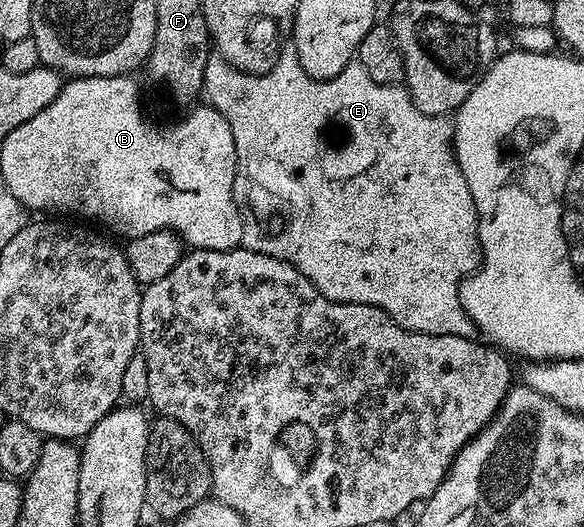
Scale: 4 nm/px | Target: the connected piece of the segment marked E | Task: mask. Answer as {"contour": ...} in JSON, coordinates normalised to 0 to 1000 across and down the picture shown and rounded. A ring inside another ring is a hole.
{"contour":[[[486,97],[466,135],[440,142],[414,139],[380,108],[361,104],[349,127],[346,176],[358,199],[384,218],[404,271],[408,307],[401,334],[401,381],[408,387],[408,404],[416,410],[414,465],[420,471],[495,495],[565,571],[642,579],[656,586],[680,617],[705,630],[747,638],[813,638],[812,607],[798,596],[784,554],[791,531],[822,509],[829,482],[818,452],[815,385],[808,378],[808,362],[801,362],[784,300],[777,294],[777,233],[769,220],[726,218],[709,201],[700,175],[687,159],[644,157],[610,112],[598,116],[582,142],[560,154],[543,154],[527,142],[527,135],[521,135],[509,101],[502,97]]]}

